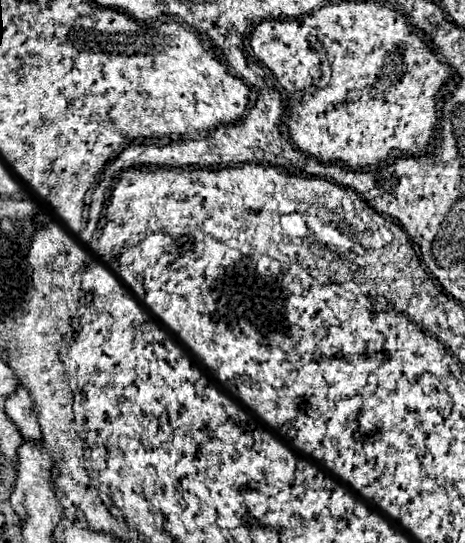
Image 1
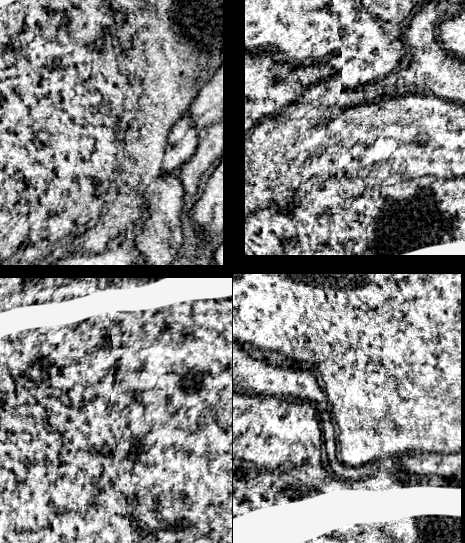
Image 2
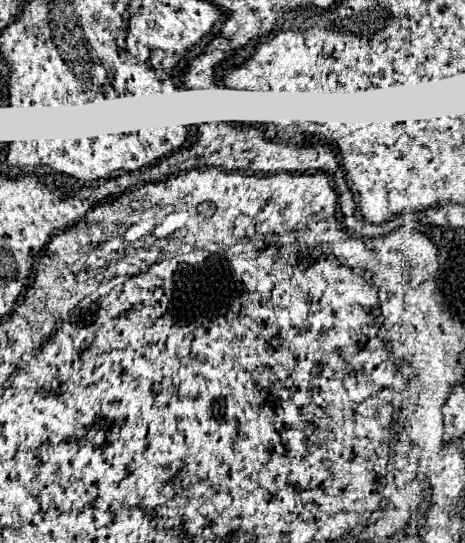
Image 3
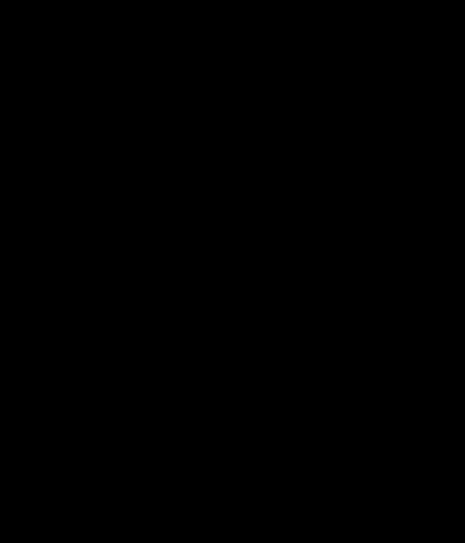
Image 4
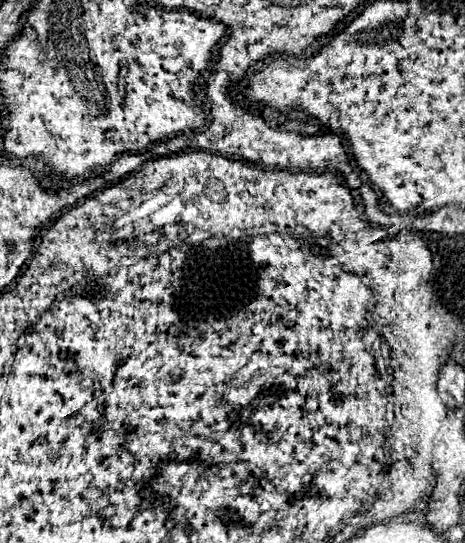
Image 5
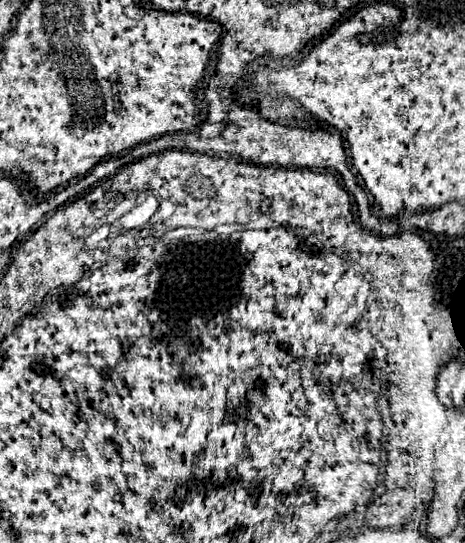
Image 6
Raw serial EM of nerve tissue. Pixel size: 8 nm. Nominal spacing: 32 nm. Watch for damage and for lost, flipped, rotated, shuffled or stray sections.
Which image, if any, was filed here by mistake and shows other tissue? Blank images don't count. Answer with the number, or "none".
none

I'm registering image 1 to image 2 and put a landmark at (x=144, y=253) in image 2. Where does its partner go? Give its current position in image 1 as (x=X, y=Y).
(x=52, y=525)

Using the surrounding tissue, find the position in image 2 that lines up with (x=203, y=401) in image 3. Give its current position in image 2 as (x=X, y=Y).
(x=177, y=372)

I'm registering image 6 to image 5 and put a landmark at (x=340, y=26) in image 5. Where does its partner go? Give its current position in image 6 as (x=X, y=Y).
(x=329, y=25)

